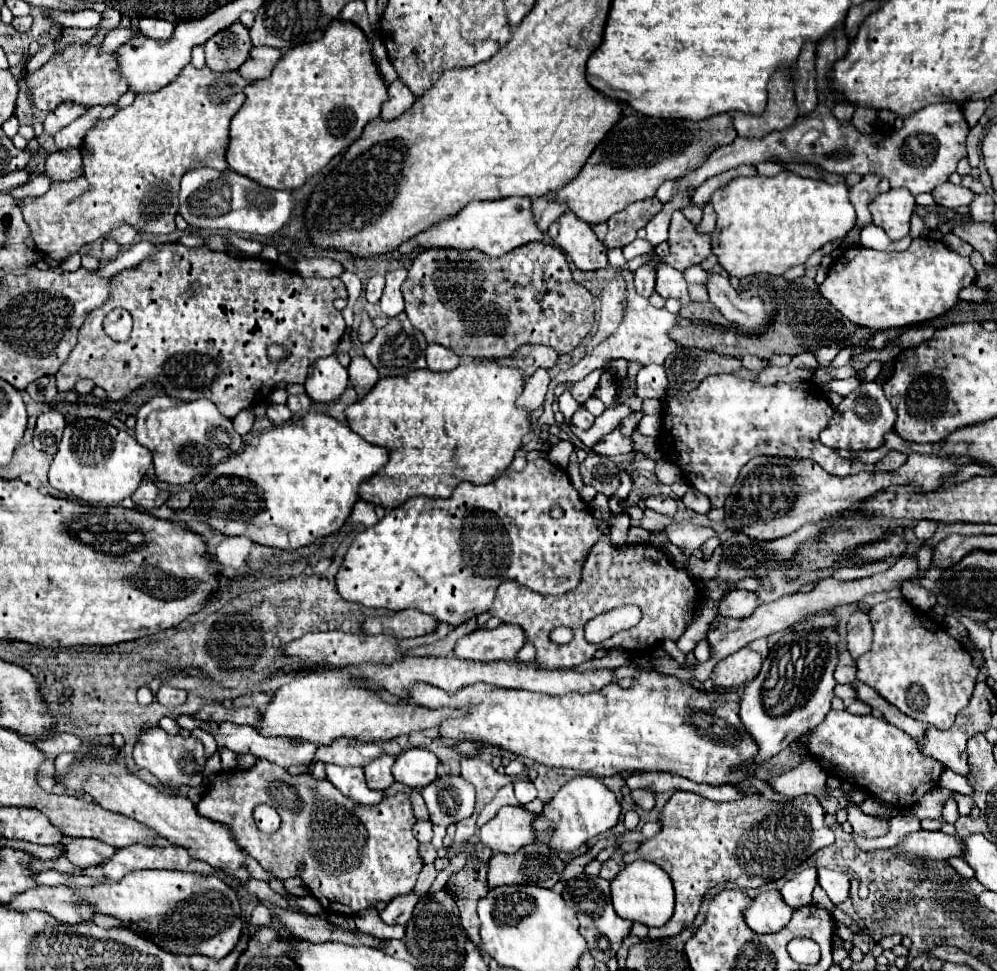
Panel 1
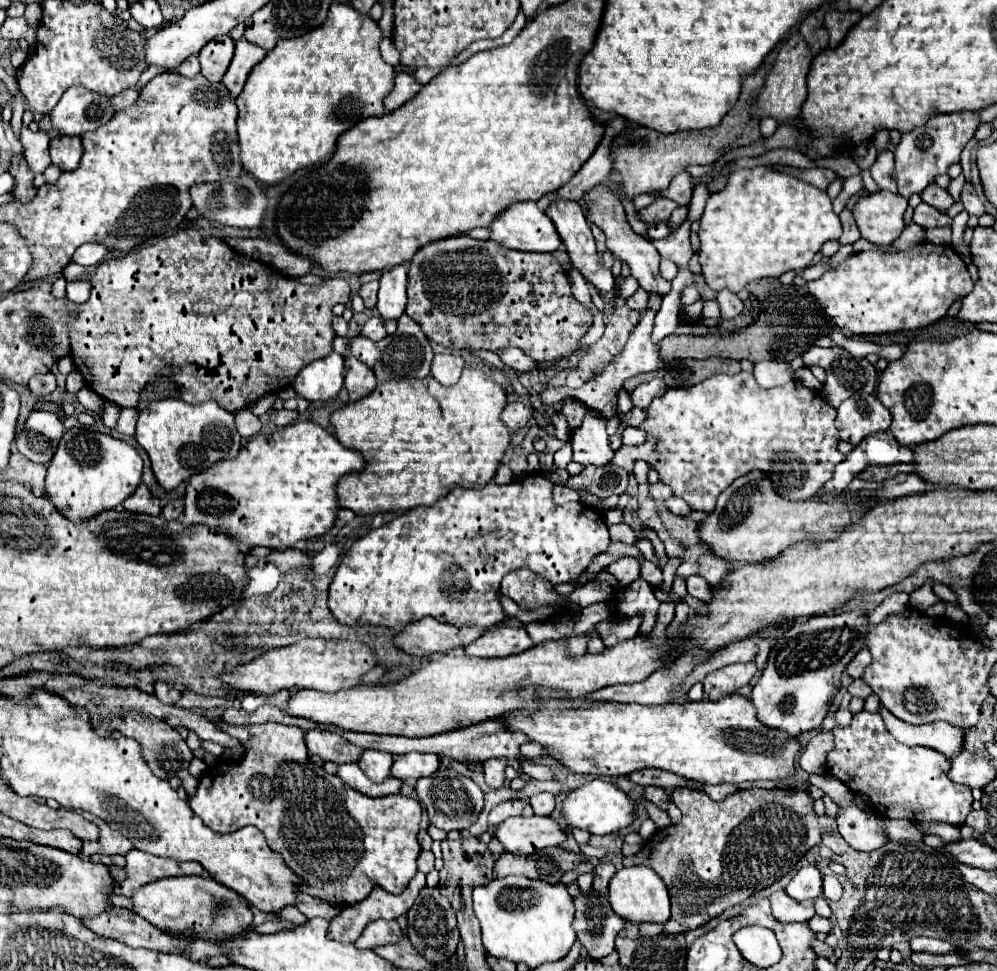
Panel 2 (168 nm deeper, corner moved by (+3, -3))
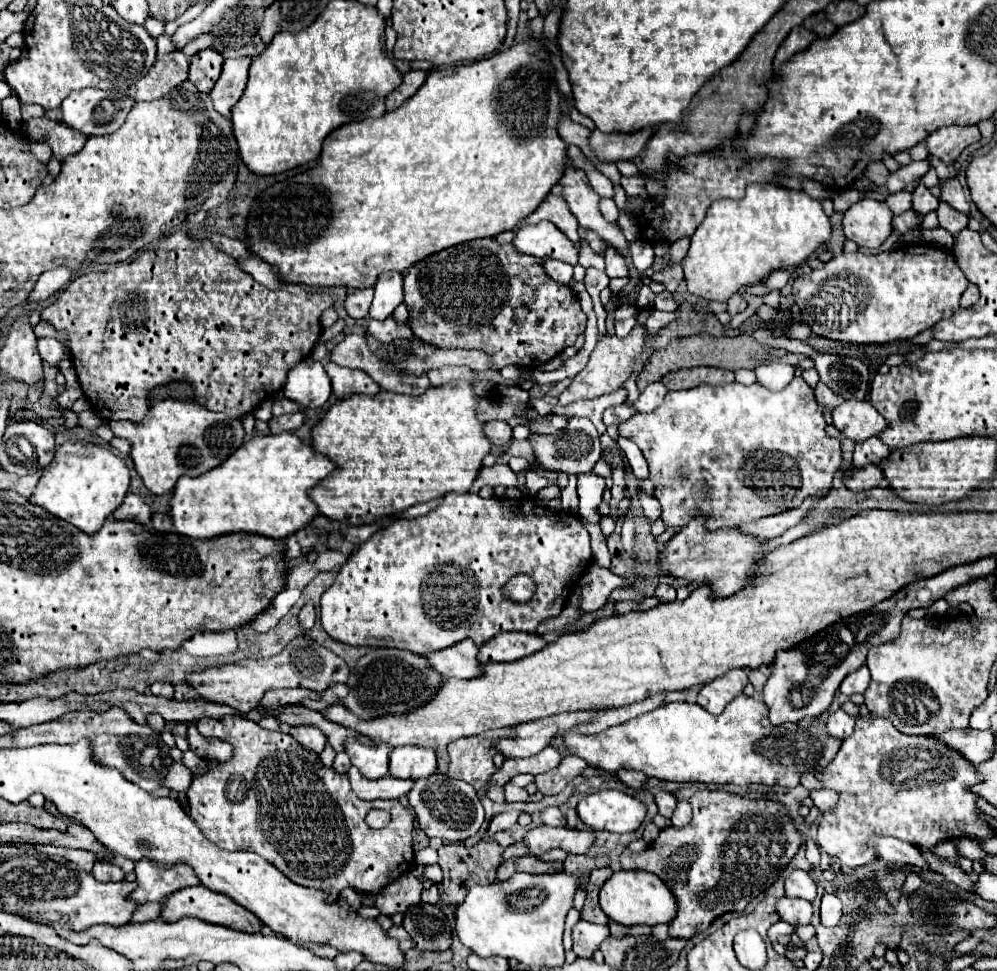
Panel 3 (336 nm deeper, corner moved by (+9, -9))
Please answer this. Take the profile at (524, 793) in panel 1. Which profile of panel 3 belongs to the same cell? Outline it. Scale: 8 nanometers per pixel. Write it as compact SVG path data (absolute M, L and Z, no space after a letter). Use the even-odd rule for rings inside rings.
M555 806L545 808L545 810L541 812L541 820L543 820L545 824L549 824L549 826L567 826L567 820L565 820L563 812L561 812L559 808L555 808Z

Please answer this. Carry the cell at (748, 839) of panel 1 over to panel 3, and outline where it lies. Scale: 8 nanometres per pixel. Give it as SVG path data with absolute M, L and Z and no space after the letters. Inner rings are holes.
M681 788L677 792L679 800L687 800L693 806L693 820L683 828L665 828L659 832L657 840L641 854L623 850L621 868L623 870L647 870L657 874L675 894L679 912L669 924L671 938L693 938L709 928L709 924L725 912L743 910L753 898L757 898L781 876L783 868L797 854L801 846L801 834L789 818L787 810L771 800L749 800L739 794L725 790L707 790L707 788Z

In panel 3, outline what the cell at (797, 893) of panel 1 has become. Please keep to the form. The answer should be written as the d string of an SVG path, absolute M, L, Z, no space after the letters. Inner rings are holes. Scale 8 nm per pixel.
M793 870L789 874L789 878L785 880L785 896L805 898L805 900L813 902L817 896L817 886L805 870Z

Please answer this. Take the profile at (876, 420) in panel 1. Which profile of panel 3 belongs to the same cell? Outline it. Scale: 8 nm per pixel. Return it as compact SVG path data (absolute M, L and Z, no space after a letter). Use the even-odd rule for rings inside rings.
M845 400L831 412L833 424L853 442L863 442L877 436L885 426L885 418L871 406L869 400Z

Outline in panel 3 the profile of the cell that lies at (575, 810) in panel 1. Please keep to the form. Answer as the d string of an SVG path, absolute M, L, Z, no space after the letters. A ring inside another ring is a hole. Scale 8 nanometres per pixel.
M599 790L587 794L577 806L579 818L593 830L633 832L641 826L647 808L641 800L621 790Z

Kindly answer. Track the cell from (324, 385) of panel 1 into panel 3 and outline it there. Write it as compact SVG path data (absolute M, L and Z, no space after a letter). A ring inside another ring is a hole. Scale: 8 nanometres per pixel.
M305 358L287 374L283 394L305 408L319 408L331 396L331 380L321 362Z

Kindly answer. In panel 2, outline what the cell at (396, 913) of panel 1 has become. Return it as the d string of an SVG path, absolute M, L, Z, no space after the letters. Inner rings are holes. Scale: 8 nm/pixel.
M375 920L363 930L363 934L355 942L355 946L359 950L371 950L381 944L395 944L397 942L395 938L399 934L401 934L401 928L399 928L397 920Z

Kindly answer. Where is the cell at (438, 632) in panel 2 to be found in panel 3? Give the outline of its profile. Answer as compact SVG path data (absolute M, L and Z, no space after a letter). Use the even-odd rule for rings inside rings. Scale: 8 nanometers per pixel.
M463 640L441 652L431 652L425 658L429 660L431 668L435 668L443 676L475 678L479 676L479 668L481 668L477 654L479 654L479 646L473 640Z

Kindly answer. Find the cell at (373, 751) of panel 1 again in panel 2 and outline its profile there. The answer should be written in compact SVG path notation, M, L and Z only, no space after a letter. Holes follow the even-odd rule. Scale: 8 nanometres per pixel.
M309 730L305 734L307 748L313 756L321 756L323 760L331 760L335 764L345 762L359 762L363 750L351 742L347 742L341 734L329 732L329 730Z

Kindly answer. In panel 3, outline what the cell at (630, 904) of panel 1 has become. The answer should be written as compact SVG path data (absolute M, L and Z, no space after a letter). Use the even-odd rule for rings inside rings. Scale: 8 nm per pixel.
M617 870L613 876L603 884L599 892L599 902L603 912L623 924L623 926L635 926L635 924L669 924L675 918L675 896L671 896L671 890L659 880L659 876L649 874L645 870Z

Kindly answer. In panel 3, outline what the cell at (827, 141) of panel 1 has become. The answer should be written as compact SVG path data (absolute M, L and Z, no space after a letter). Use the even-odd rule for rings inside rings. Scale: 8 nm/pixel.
M945 126L927 138L927 148L931 156L951 164L969 144L979 140L981 134L977 126Z

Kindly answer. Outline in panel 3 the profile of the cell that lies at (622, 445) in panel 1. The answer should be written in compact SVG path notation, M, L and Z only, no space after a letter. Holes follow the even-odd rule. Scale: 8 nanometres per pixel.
M573 417L567 422L567 428L541 436L541 434L531 434L529 436L533 454L535 454L535 466L547 472L565 472L565 474L585 474L591 472L595 462L601 458L601 443L595 426L584 417Z

